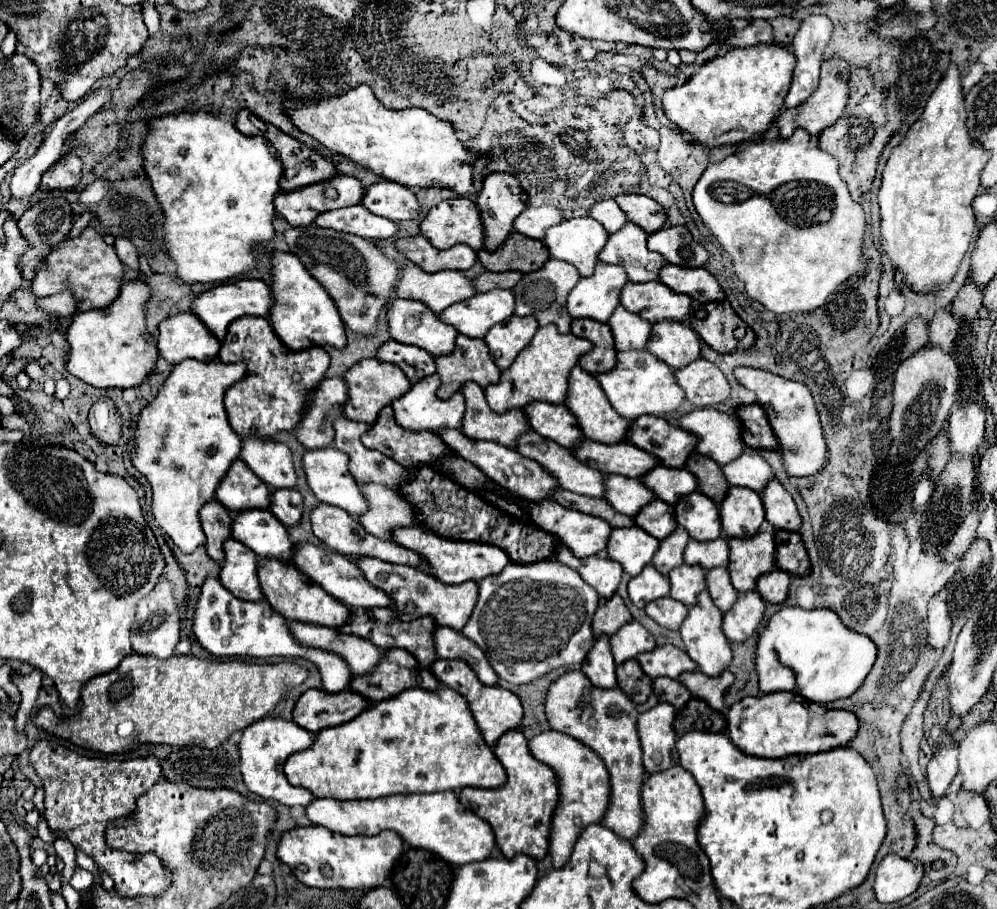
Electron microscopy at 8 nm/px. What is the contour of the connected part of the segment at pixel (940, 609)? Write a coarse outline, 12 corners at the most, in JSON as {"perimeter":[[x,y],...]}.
{"perimeter":[[944,598],[928,604],[928,644],[944,648],[952,616]]}

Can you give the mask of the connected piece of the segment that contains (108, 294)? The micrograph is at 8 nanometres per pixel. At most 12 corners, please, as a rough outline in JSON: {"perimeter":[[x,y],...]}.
{"perimeter":[[92,228],[52,248],[32,292],[108,308],[124,266]]}

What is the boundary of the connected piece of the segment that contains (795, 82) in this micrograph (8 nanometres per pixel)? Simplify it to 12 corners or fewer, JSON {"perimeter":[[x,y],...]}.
{"perimeter":[[808,16],[792,40],[796,68],[784,108],[816,90],[828,16]]}

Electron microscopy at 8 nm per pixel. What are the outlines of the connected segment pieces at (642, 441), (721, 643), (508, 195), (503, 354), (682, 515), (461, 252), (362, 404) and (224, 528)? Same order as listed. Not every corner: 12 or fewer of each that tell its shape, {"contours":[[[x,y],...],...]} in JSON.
{"contours":[[[640,416],[628,442],[684,468],[698,436],[664,418]],[[700,592],[680,626],[688,656],[706,676],[730,666],[722,612]],[[484,178],[476,204],[484,248],[494,252],[512,234],[528,196],[518,178]],[[512,316],[486,334],[500,370],[506,370],[538,330],[534,316]],[[702,492],[674,506],[694,540],[722,536],[718,508]],[[424,236],[396,240],[424,272],[468,270],[478,260],[466,244],[438,250]],[[360,360],[346,372],[346,418],[370,426],[404,396],[396,364]],[[220,502],[200,510],[208,556],[224,562],[232,516]]]}

